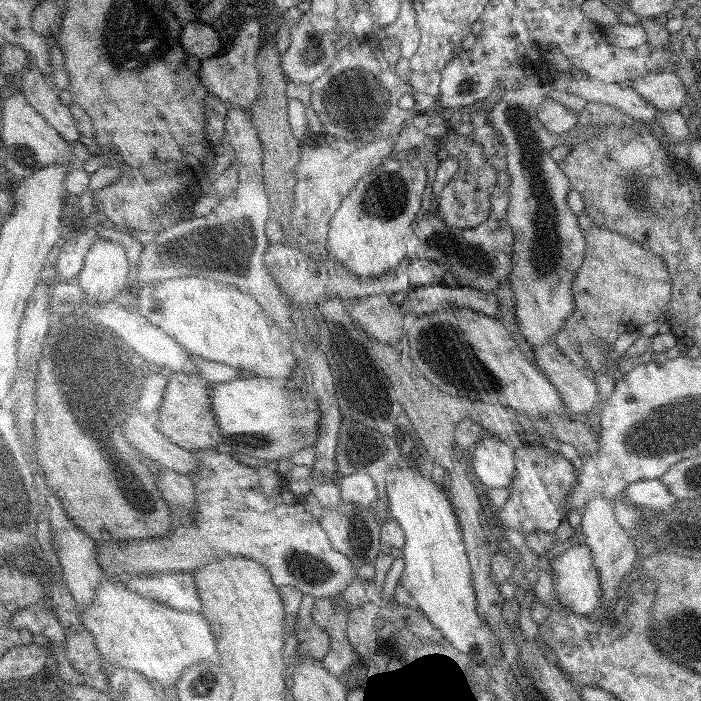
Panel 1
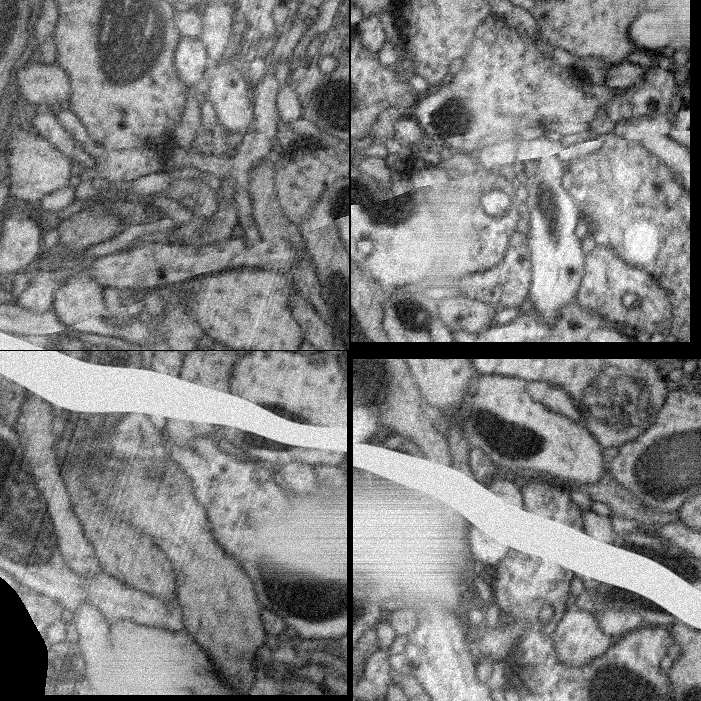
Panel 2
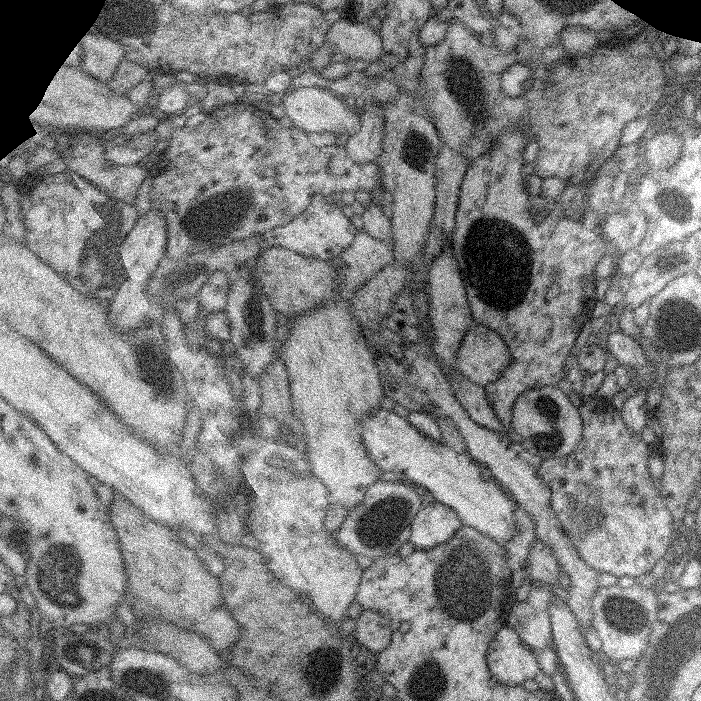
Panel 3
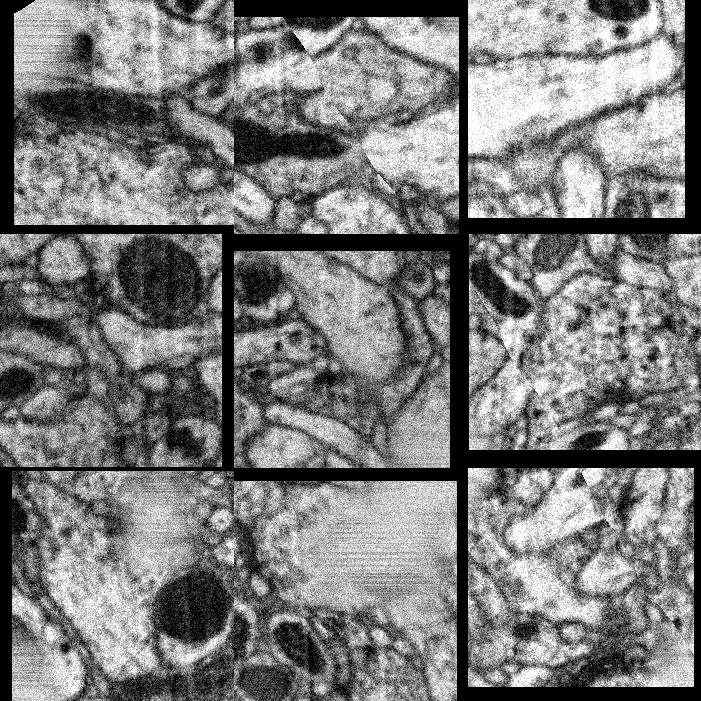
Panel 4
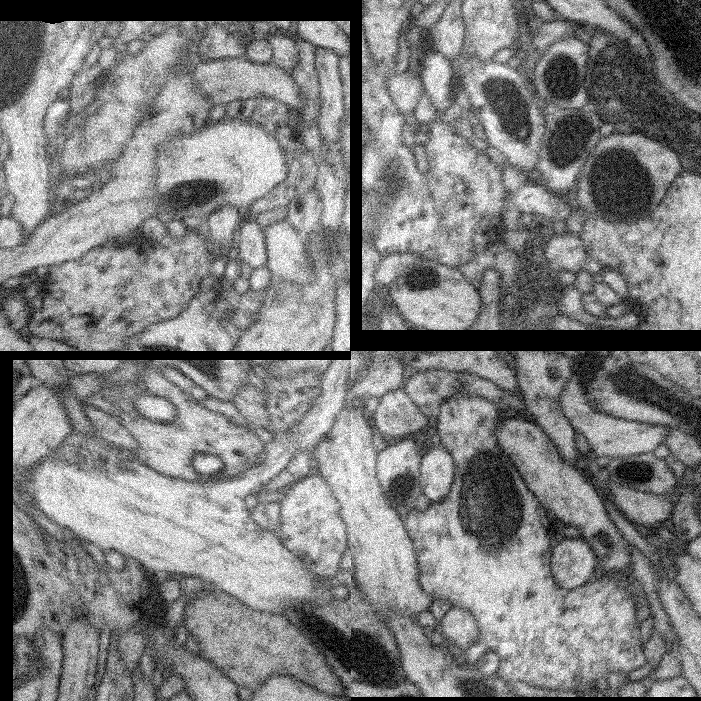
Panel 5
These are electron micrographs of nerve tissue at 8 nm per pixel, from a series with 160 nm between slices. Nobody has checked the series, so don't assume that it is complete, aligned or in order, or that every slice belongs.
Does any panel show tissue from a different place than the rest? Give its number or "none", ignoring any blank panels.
none

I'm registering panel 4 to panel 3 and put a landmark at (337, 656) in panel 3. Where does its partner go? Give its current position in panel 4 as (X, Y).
(234, 169)

